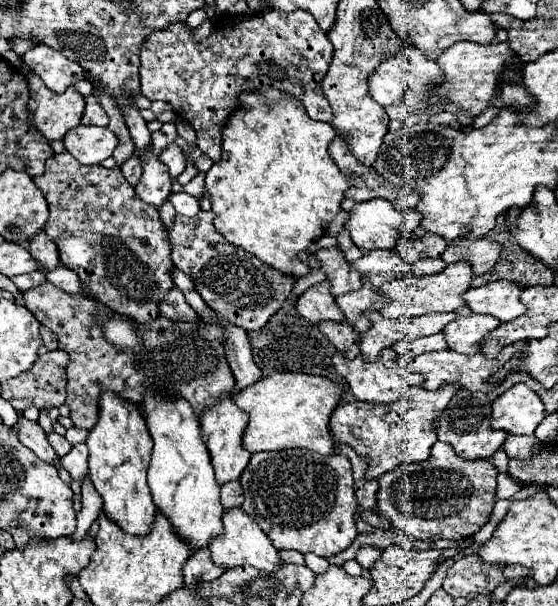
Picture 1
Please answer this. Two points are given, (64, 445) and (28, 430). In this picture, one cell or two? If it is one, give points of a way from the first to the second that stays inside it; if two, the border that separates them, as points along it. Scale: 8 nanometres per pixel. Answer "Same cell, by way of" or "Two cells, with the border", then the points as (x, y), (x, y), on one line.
Two cells, with the border (46, 432), (46, 436), (48, 437), (49, 443), (54, 447), (54, 450), (58, 453), (58, 456), (60, 458)

